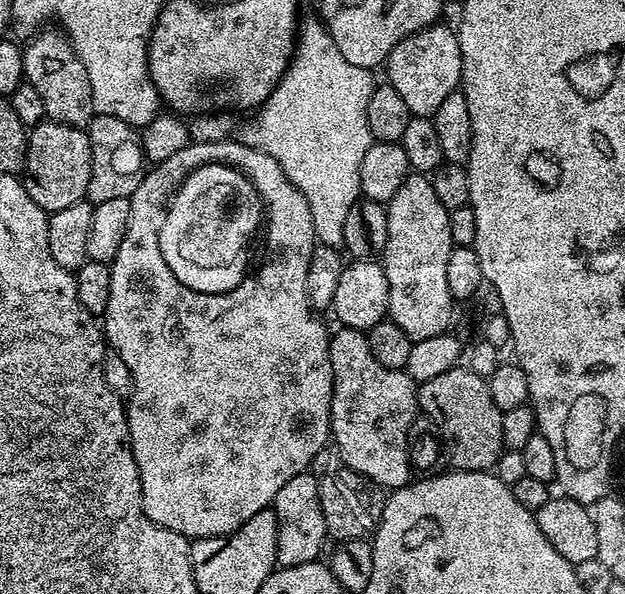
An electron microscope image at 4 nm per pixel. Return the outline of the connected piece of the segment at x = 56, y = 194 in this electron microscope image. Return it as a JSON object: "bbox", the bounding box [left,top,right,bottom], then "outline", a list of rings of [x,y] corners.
{"bbox":[22,121,92,212],"outline":[[[43,121],[28,130],[28,147],[24,157],[22,181],[30,200],[38,204],[45,212],[70,208],[70,204],[85,201],[90,184],[90,164],[92,163],[92,145],[87,133],[81,127],[67,126],[57,122]]]}

